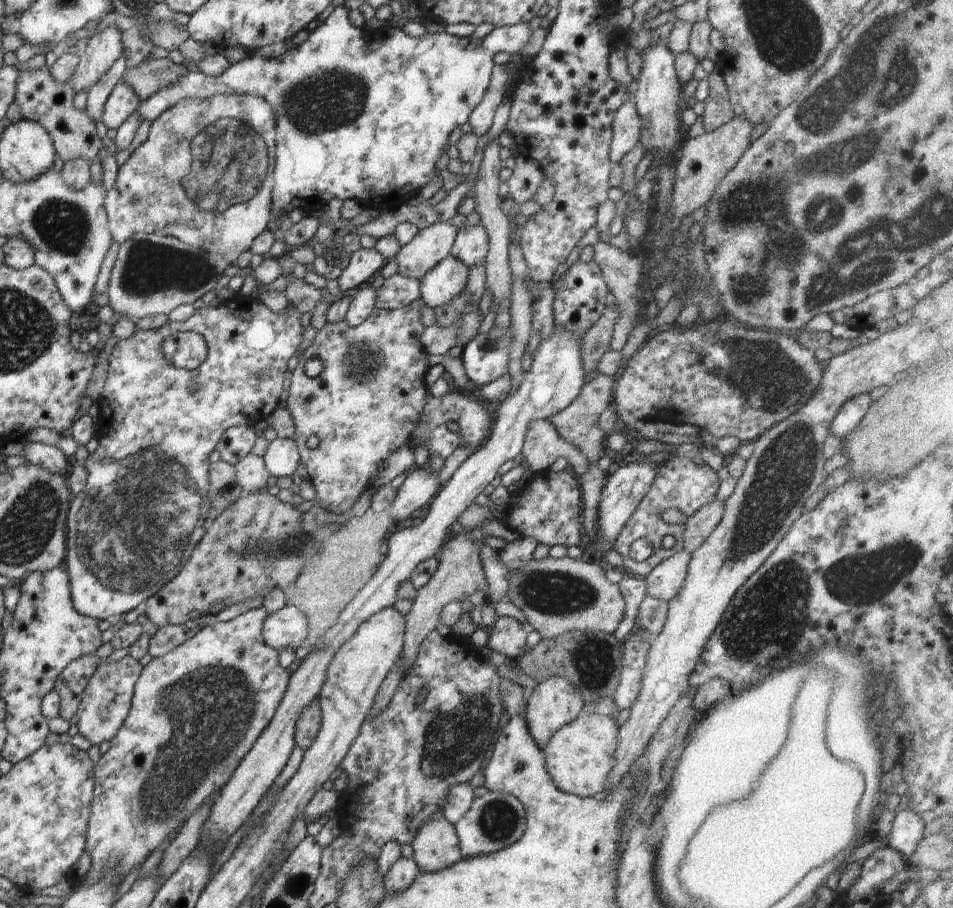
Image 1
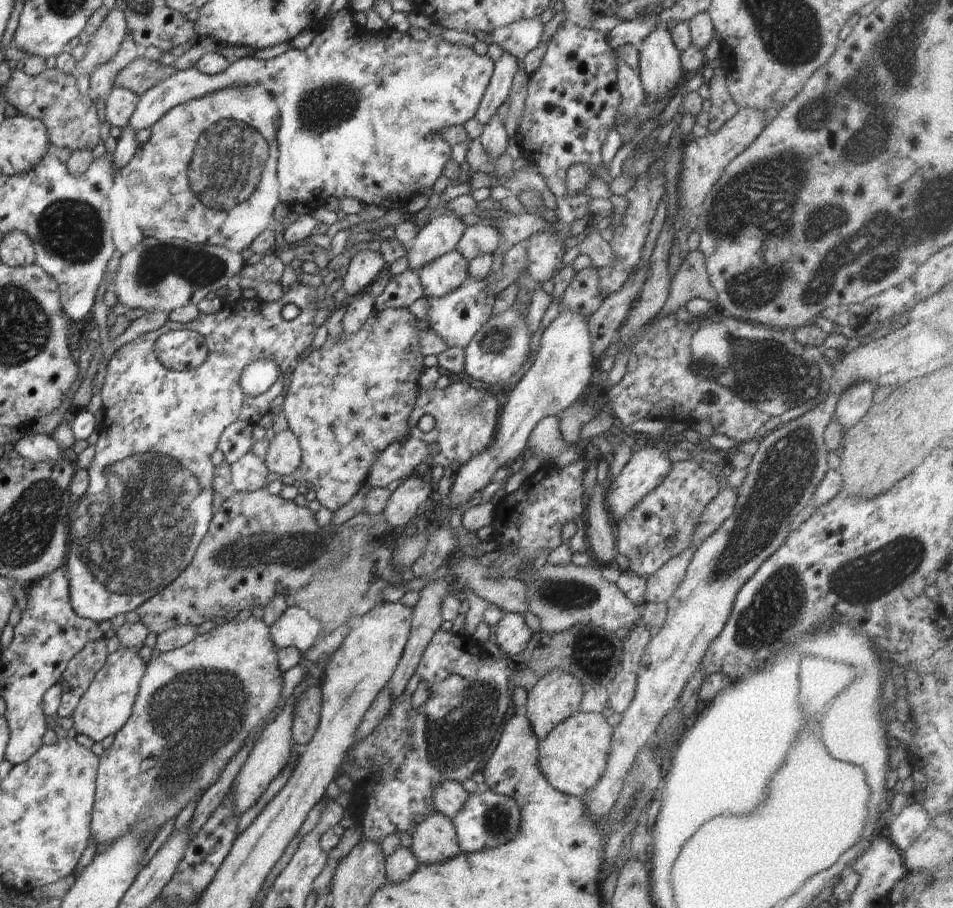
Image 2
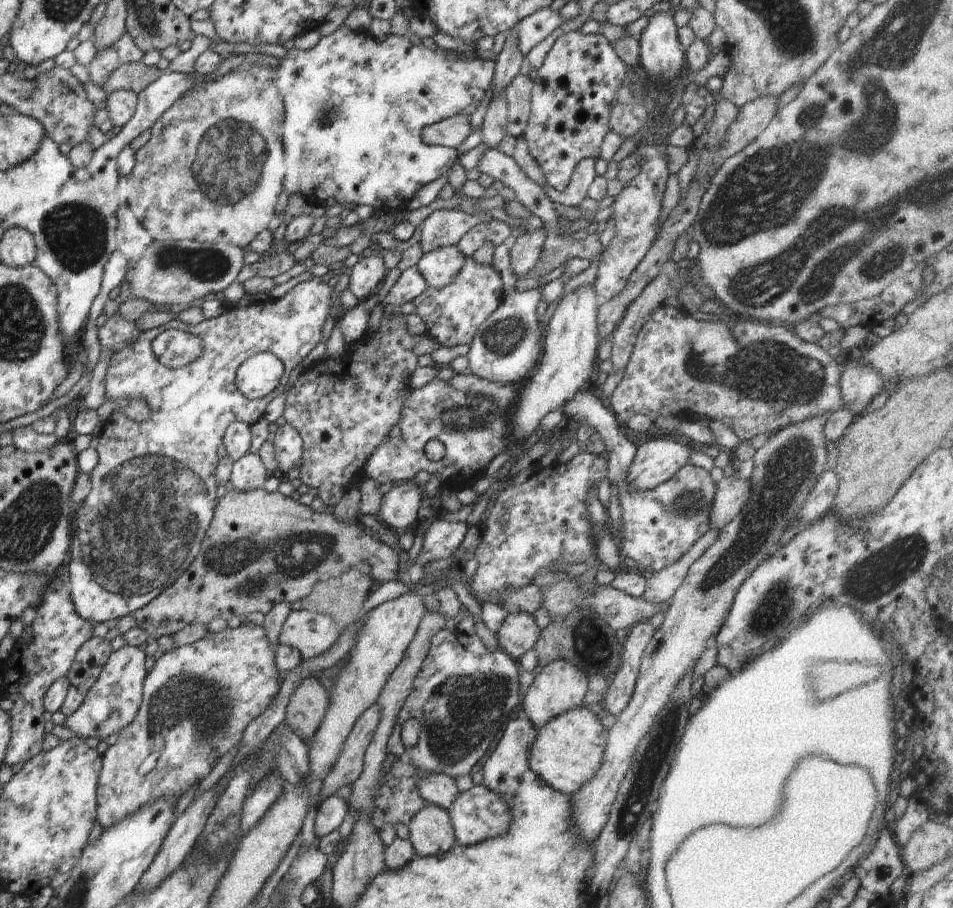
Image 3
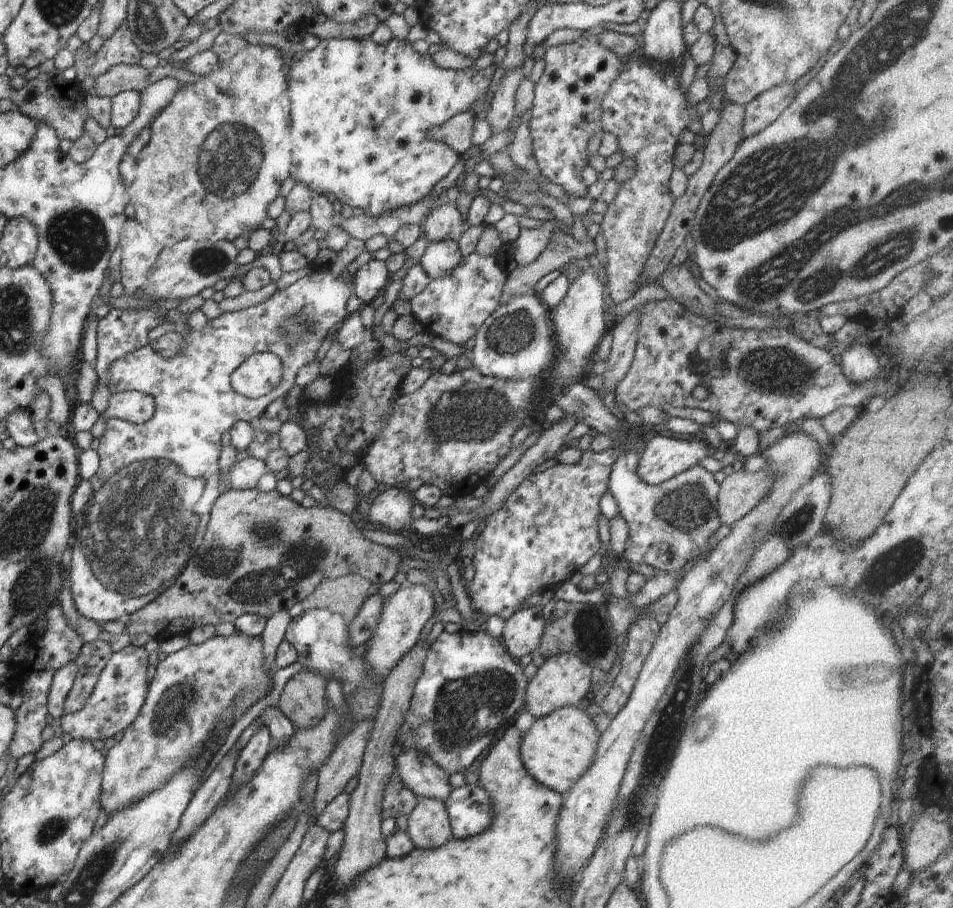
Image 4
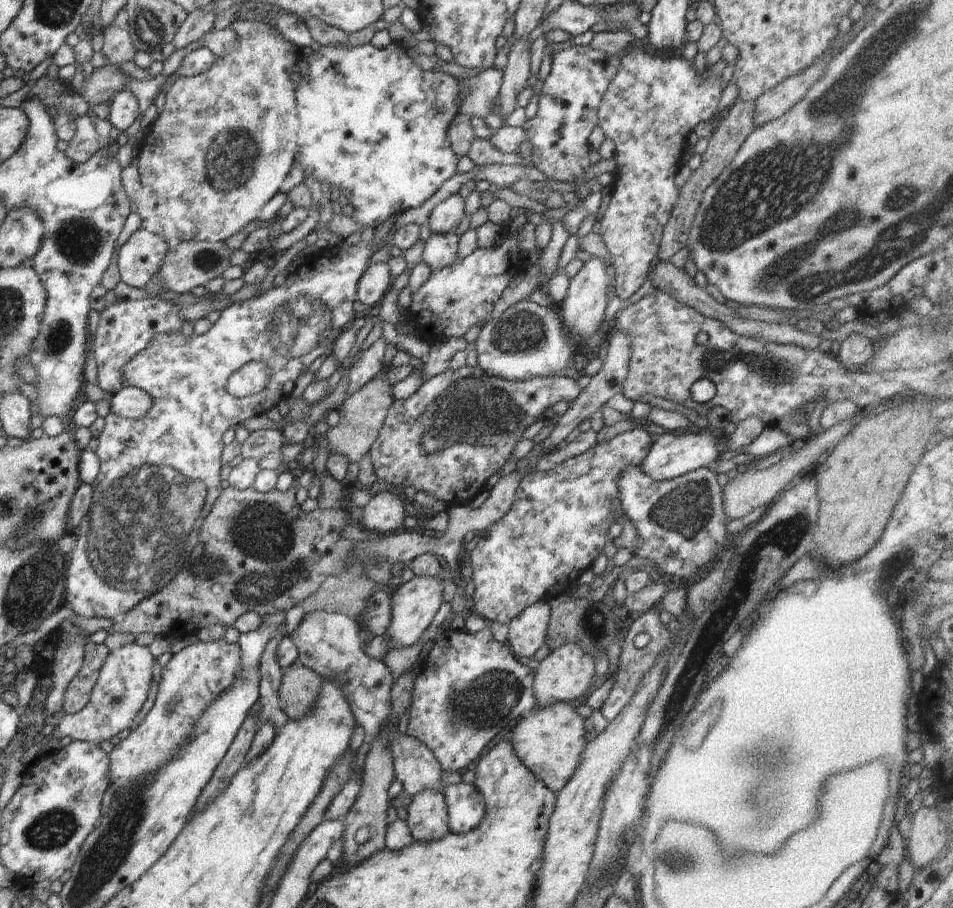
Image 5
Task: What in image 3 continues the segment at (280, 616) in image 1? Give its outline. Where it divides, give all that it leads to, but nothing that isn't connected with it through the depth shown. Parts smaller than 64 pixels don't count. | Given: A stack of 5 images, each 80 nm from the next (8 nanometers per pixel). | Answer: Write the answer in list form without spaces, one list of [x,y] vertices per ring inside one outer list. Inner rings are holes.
[[[292,611],[282,626],[278,643],[296,648],[301,654],[301,662],[308,662],[328,652],[336,644],[341,631],[336,620],[326,614]]]

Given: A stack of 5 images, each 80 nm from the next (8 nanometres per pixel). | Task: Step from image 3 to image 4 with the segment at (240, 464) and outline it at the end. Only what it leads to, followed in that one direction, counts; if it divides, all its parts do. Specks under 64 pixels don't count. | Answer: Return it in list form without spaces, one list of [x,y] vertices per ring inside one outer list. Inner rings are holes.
[[[243,455],[236,461],[229,470],[228,485],[232,489],[256,489],[267,468],[263,460],[252,455]]]

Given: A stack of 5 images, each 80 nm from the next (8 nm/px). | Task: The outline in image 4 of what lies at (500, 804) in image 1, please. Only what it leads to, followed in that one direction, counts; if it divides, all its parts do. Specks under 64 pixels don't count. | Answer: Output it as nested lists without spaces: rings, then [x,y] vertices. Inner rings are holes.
[[[467,783],[449,793],[445,805],[454,839],[469,839],[491,827],[495,808],[484,788]]]

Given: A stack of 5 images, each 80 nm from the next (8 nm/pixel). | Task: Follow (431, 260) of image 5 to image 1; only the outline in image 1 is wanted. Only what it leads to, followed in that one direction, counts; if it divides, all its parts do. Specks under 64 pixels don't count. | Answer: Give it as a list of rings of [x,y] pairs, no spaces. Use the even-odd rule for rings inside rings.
[[[449,255],[419,279],[421,301],[438,308],[466,289],[468,267],[456,256]]]

